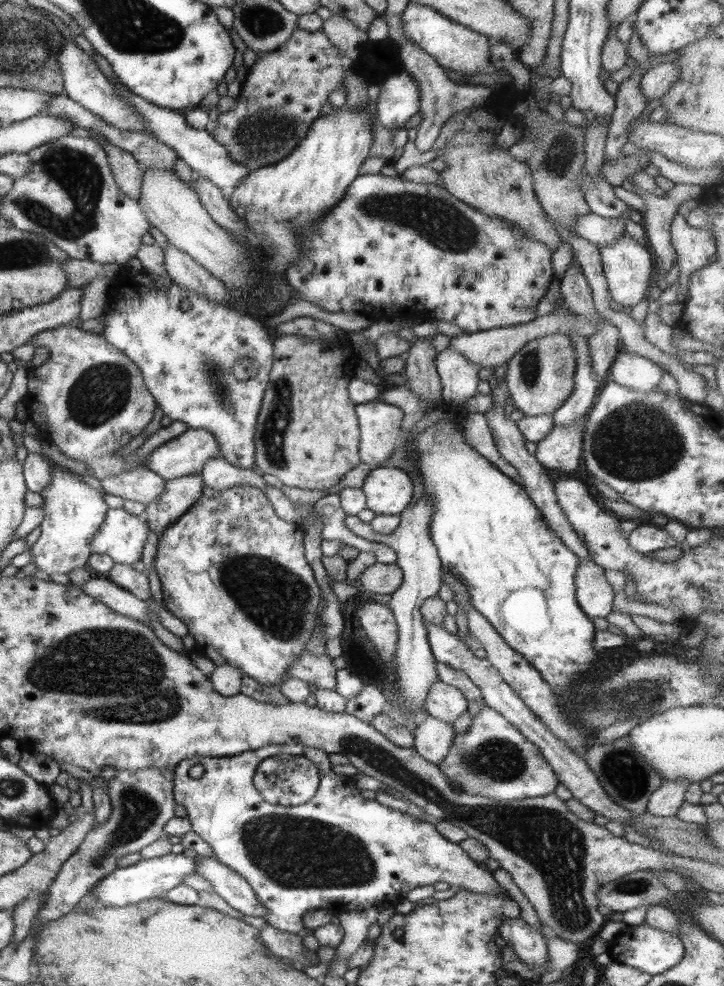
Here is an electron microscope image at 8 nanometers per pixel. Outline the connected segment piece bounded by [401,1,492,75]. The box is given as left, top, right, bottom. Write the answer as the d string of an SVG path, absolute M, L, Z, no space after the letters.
M412 1L408 2L401 12L401 21L409 41L431 54L445 69L455 70L462 75L492 72L489 59L489 46L492 40L487 36L450 20L435 8Z

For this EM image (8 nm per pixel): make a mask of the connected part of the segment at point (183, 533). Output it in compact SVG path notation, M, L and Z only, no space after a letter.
M209 486L203 488L201 497L174 524L171 524L159 537L157 555L154 566L162 584L164 605L167 610L180 618L188 628L188 636L194 638L196 646L204 649L204 656L217 667L226 663L240 669L246 676L257 680L260 684L280 684L287 676L288 667L292 667L300 653L304 652L306 643L310 640L310 633L314 629L318 605L320 605L321 589L315 579L312 567L305 557L304 538L305 527L297 523L288 523L278 517L265 492L251 486L233 486L226 490L212 490Z

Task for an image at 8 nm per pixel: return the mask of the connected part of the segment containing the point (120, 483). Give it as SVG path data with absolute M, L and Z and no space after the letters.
M146 466L116 476L105 476L100 481L106 494L146 505L154 502L165 491L167 485L163 476L158 476Z

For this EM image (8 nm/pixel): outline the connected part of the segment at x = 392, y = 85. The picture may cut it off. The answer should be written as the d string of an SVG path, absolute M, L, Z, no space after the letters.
M407 71L388 76L378 89L375 118L384 128L404 127L420 111L421 90Z

